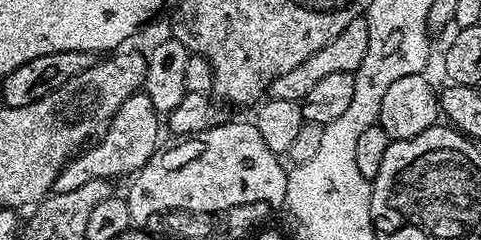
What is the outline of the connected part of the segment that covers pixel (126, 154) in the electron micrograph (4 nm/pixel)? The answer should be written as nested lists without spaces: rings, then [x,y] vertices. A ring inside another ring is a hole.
[[[145,91],[136,92],[124,99],[120,111],[116,111],[116,115],[102,130],[97,140],[75,153],[60,171],[60,175],[56,175],[53,192],[76,191],[76,187],[84,187],[84,183],[92,183],[92,179],[110,181],[115,179],[114,177],[124,176],[125,173],[137,173],[160,148],[158,121],[160,114],[156,107],[152,107],[152,99],[148,99]]]

